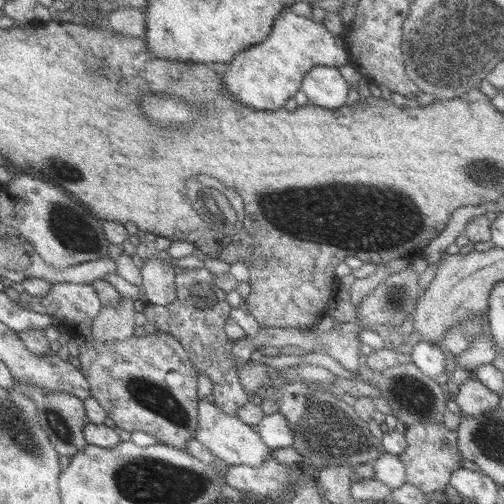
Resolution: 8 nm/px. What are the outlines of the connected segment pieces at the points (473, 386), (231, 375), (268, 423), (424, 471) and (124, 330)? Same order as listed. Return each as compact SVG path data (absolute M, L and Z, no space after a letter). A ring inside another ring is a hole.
M466 379L459 387L458 394L454 395L461 414L466 416L480 416L496 410L499 408L500 398L500 394L492 392L476 379Z
M198 268L193 270L184 270L182 274L176 274L176 299L166 306L149 305L143 310L144 316L147 318L148 327L154 325L158 327L160 333L171 334L174 336L182 348L186 350L186 354L190 358L190 362L194 364L196 372L205 374L210 377L213 382L212 396L214 396L214 404L228 416L237 416L238 409L244 406L251 396L243 389L240 382L238 372L236 372L236 364L232 357L233 341L227 337L224 331L224 324L229 318L230 311L233 309L227 302L226 294L215 285L215 278L206 268Z
M272 413L265 417L257 425L257 433L262 442L272 450L276 448L288 448L294 444L294 435L285 416L280 413Z
M427 422L407 426L406 448L399 454L405 466L405 482L419 488L424 494L444 491L450 475L462 467L464 459L457 447L457 432L448 429L442 422Z
M124 297L120 306L103 306L102 314L98 313L93 320L90 337L109 343L134 335L136 313L133 300Z

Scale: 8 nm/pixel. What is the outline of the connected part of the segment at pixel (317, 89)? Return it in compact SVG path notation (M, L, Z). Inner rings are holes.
M326 65L312 67L305 74L300 90L306 94L308 102L334 110L346 105L346 96L350 88L351 85L337 68Z

